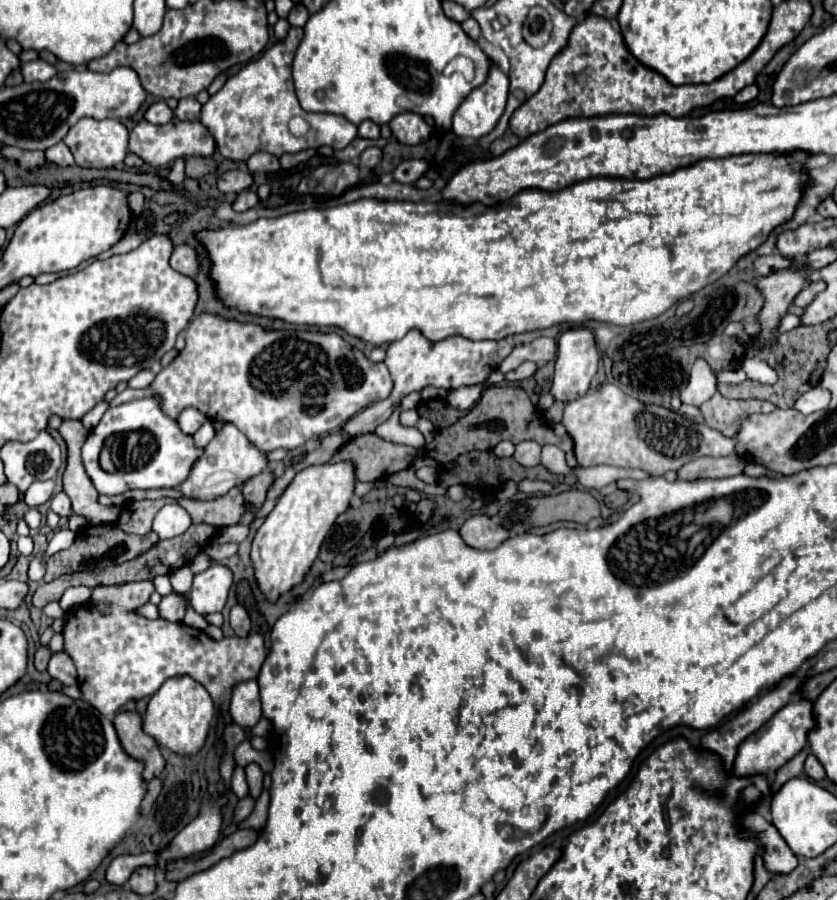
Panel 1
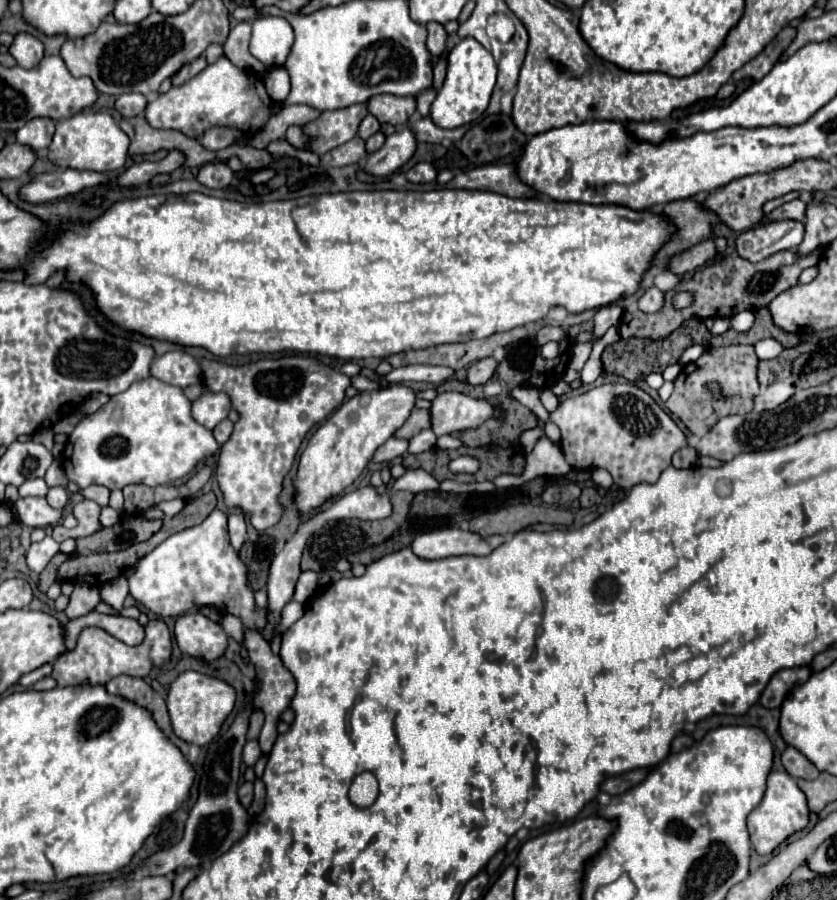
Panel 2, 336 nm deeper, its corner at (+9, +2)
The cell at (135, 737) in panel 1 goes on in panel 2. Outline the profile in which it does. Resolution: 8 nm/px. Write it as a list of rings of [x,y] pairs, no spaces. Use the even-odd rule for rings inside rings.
[[[116,676],[106,684],[110,694],[118,694],[124,696],[144,708],[148,708],[154,716],[154,720],[158,722],[158,726],[170,734],[172,726],[170,726],[170,718],[168,718],[168,710],[166,710],[166,700],[142,678],[132,678],[132,676]]]

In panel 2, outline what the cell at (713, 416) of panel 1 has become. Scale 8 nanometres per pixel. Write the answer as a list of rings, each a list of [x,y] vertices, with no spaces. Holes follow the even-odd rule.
[[[720,346],[720,348],[708,348],[696,362],[690,362],[682,368],[678,378],[674,380],[674,394],[664,402],[666,408],[676,414],[684,426],[696,434],[704,436],[720,418],[730,414],[748,414],[752,410],[752,398],[758,394],[758,356],[754,352],[754,346]],[[718,378],[722,388],[728,388],[728,394],[734,398],[728,398],[726,402],[712,400],[712,396],[706,392],[704,384]]]

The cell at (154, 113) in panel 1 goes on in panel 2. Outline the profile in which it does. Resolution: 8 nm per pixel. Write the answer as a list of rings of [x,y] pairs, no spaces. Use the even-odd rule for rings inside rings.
[[[132,92],[132,94],[122,94],[122,96],[118,96],[114,108],[116,108],[124,118],[132,118],[132,116],[142,114],[144,108],[146,108],[146,104],[148,104],[146,96]]]

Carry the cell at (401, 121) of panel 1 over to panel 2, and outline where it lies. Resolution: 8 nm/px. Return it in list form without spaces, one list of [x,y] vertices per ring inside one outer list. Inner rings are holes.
[[[376,94],[368,100],[368,112],[372,112],[380,122],[388,124],[406,124],[416,112],[416,100],[412,96],[394,96],[394,94]]]

